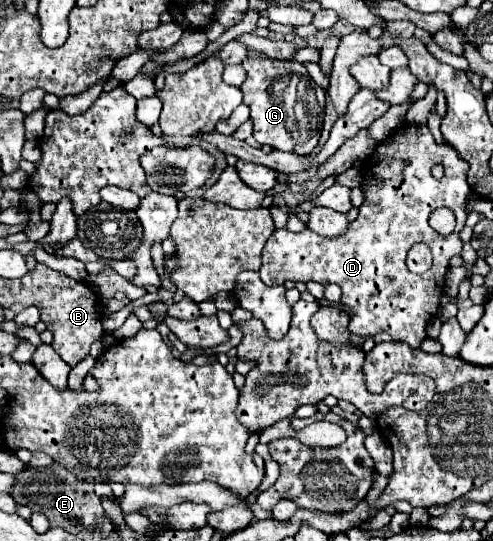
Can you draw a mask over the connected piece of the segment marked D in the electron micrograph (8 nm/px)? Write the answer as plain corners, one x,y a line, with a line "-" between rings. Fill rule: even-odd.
405,123
405,127
399,127
391,139
379,143
375,153
363,161
361,189
365,201
359,207
359,217
349,225
349,233
345,233
345,237
327,239
317,237
311,229
303,233
275,229
261,253
261,281
265,285
283,285
287,281
335,283
343,291
341,303
355,315
349,321
351,333
365,337
389,333
393,341
417,349
427,337
427,323
439,313
449,259
463,249
459,233
465,227
465,203
471,191
467,171
469,163
463,161
451,145
437,145
427,125
-
435,163
445,167
443,179
431,177
-
439,207
451,209
457,217
451,235
441,235
429,227
429,215
-
417,241
427,243
433,253
433,267
423,275
411,273
405,265
405,255

